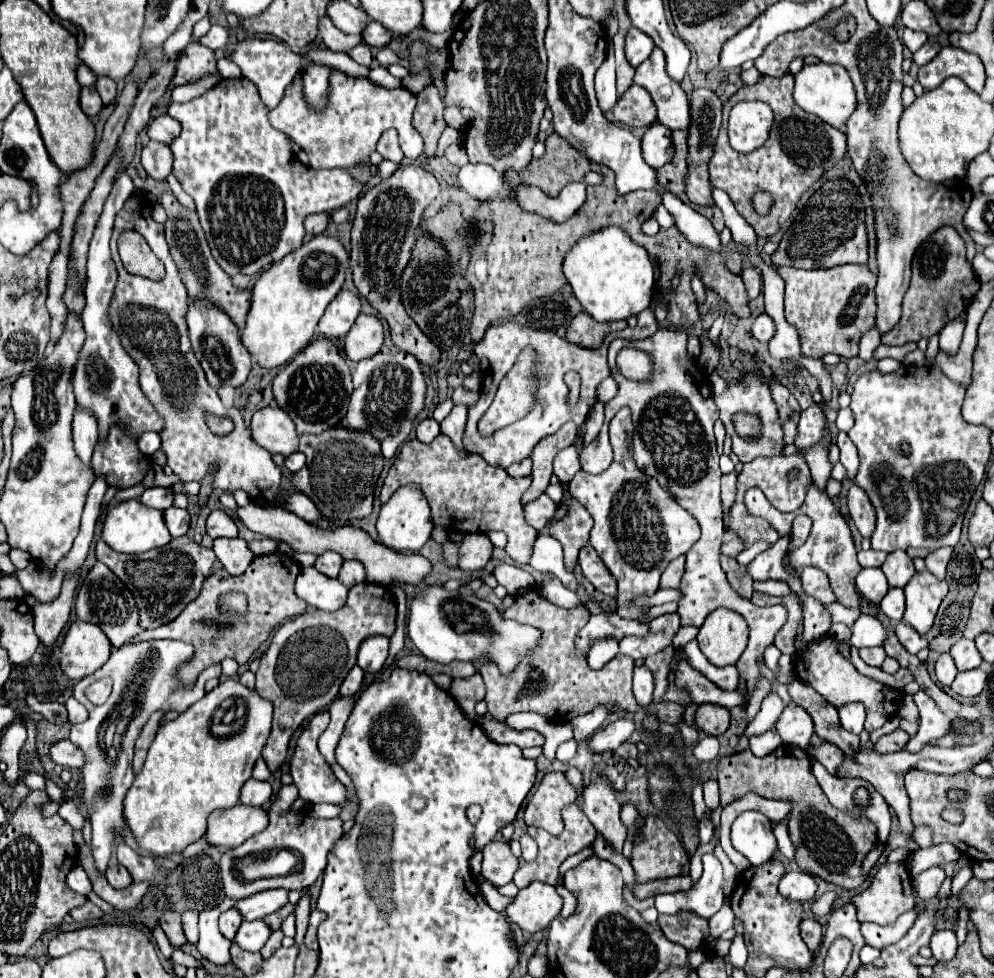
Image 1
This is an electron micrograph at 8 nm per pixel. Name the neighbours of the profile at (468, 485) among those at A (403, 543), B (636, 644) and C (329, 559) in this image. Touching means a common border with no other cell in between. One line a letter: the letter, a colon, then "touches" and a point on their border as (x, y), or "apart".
A: touches (424, 494)
B: apart
C: apart

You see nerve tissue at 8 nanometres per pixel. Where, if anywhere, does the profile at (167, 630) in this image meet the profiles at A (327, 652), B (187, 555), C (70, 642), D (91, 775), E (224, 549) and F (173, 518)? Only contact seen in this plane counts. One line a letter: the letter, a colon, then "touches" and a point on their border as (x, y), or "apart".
A: touches (291, 617)
B: touches (183, 608)
C: apart
D: touches (184, 662)
E: touches (240, 573)
F: apart

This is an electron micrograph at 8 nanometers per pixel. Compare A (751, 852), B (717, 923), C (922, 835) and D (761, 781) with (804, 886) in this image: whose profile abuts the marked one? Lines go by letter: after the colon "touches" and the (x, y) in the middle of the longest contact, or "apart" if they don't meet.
A: apart
B: apart
C: apart
D: touches (807, 871)

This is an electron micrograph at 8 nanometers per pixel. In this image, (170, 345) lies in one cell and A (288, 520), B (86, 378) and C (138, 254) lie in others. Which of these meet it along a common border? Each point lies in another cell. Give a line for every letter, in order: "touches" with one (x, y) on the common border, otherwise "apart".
A: touches (260, 503)
B: touches (115, 329)
C: touches (151, 251)

